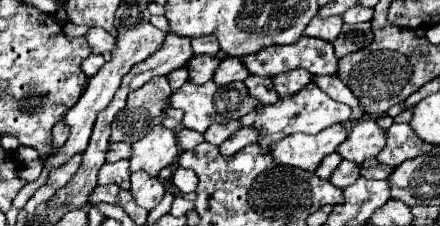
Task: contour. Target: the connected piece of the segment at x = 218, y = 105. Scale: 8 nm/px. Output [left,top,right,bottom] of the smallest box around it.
[170,81,260,133]

